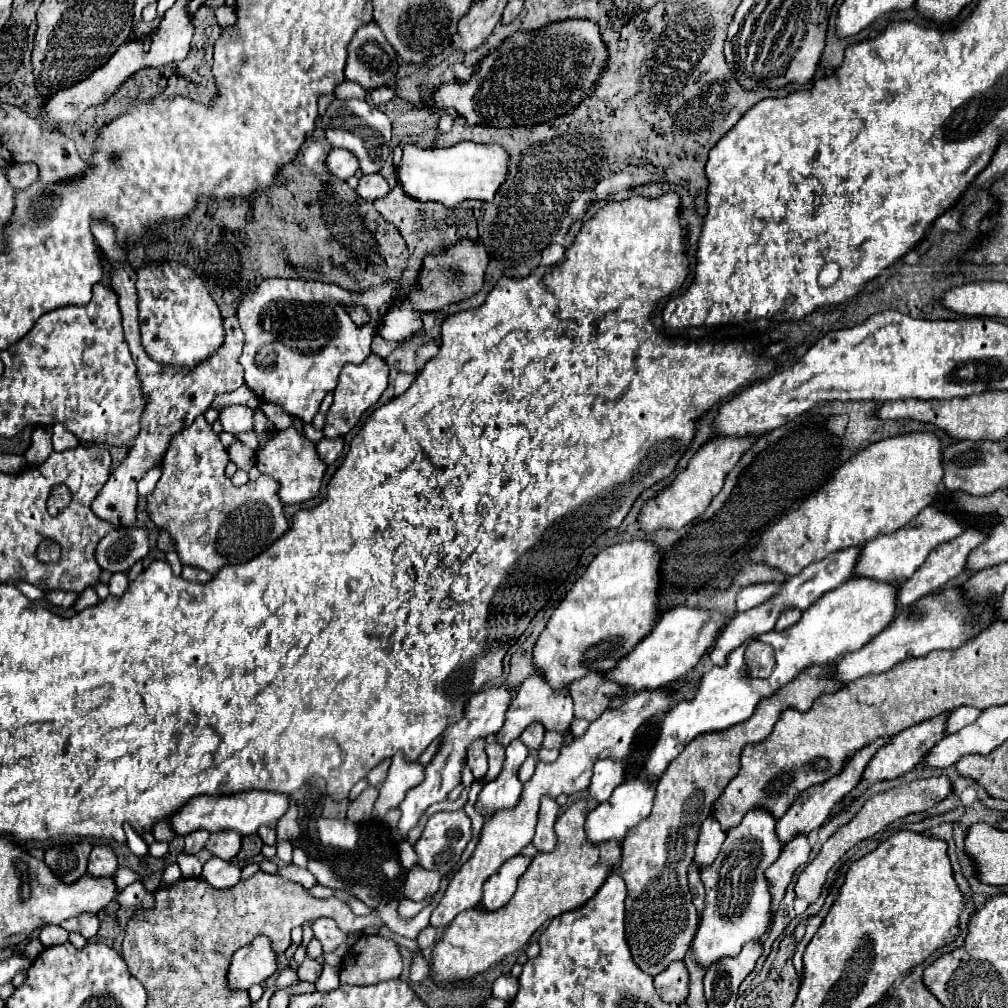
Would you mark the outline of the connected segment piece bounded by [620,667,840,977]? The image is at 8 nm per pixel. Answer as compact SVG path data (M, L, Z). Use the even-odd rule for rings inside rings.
M810 667L802 675L798 675L792 683L784 685L774 697L764 699L758 707L756 713L738 725L732 725L730 729L724 731L710 731L702 733L696 739L692 739L686 749L668 765L666 773L658 781L658 793L656 801L652 807L652 813L644 817L638 825L634 825L628 835L624 837L622 843L622 863L620 863L620 877L626 881L626 939L632 951L632 957L636 965L648 973L648 975L658 975L662 973L672 961L684 959L694 933L698 929L698 913L692 903L692 893L688 889L688 867L694 859L694 847L698 839L700 825L704 819L712 813L712 805L716 797L720 797L722 787L738 773L740 765L740 751L748 743L760 743L764 741L770 733L776 721L780 719L782 711L786 709L798 709L798 711L808 711L818 697L818 693L826 693L828 689L838 689L838 681L828 677L828 667Z

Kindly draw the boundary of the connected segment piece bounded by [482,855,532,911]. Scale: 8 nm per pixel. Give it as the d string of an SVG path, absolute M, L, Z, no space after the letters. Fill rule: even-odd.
M522 855L520 861L504 863L498 873L488 877L488 881L484 883L482 907L486 907L488 911L504 907L512 899L512 895L516 891L516 885L518 885L518 879L520 879L520 875L524 873L524 869L528 867L530 861L532 861L530 857Z

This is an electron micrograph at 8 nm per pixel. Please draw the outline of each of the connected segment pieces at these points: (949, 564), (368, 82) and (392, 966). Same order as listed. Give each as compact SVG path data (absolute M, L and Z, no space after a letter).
M966 529L962 535L954 537L952 541L946 541L944 545L938 545L938 547L926 557L926 561L920 565L920 569L916 569L916 573L914 573L910 579L906 579L906 581L902 581L902 583L898 585L898 589L900 589L900 591L898 591L898 603L910 605L910 603L914 603L916 599L928 595L930 591L940 589L948 579L954 579L956 575L960 575L960 573L964 571L968 553L970 553L976 545L980 545L980 541L984 541L984 537L986 537L986 533L982 533L982 531L978 531L978 529Z
M376 21L360 27L348 45L348 61L344 69L346 79L372 91L382 85L394 85L396 69L398 55Z
M364 935L350 947L342 963L342 983L374 985L388 979L398 979L402 973L400 949L392 939L380 935Z

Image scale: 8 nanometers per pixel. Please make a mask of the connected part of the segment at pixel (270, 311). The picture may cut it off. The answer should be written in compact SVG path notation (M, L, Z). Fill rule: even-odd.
M264 279L254 293L248 293L238 303L238 319L244 329L244 349L240 355L240 363L244 365L244 381L246 385L262 399L270 403L278 403L290 415L300 421L312 421L320 409L320 403L328 391L334 391L338 385L340 369L346 363L360 363L372 351L370 343L376 333L378 307L386 307L394 299L396 281L384 281L378 287L370 287L362 293L352 293L340 289L336 285L328 285L322 281L302 281L302 279ZM346 305L364 305L370 311L370 323L364 327L354 325L346 313Z

